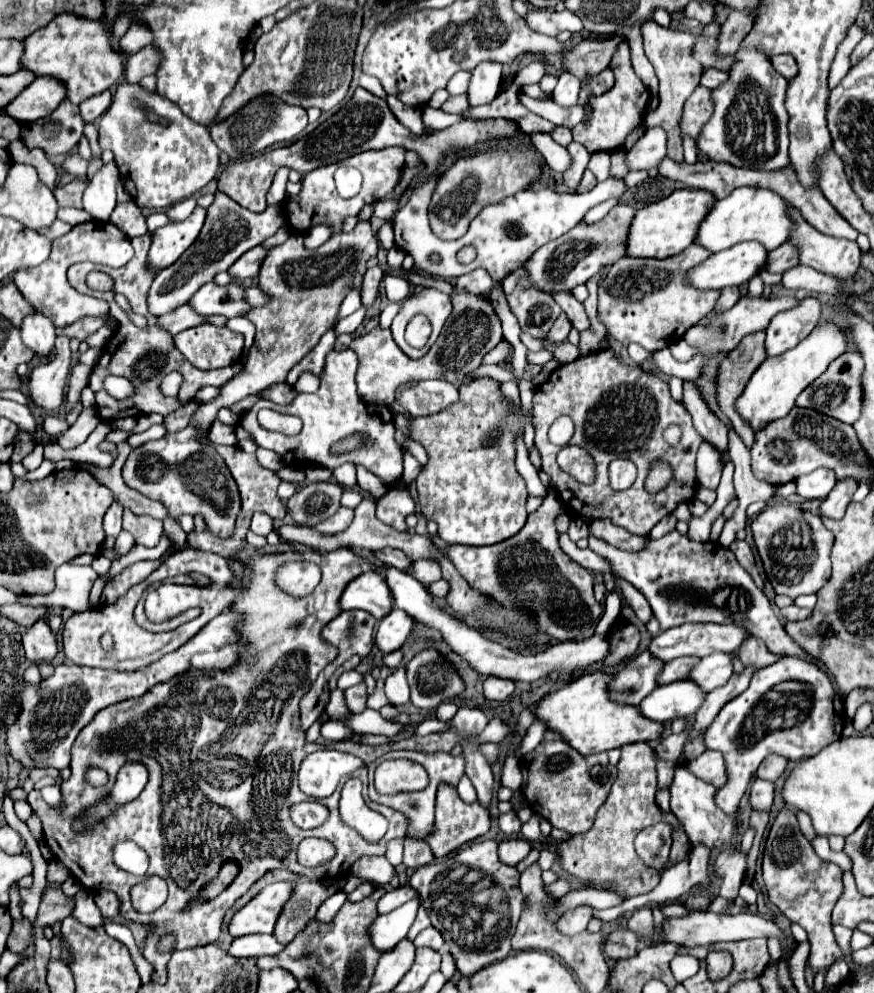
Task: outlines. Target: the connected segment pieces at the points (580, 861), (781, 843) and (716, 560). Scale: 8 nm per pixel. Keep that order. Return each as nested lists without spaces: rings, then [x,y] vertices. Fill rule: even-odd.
[[[633,743],[621,747],[621,761],[617,765],[617,781],[607,797],[607,801],[597,811],[595,823],[587,833],[573,835],[569,841],[557,843],[551,835],[545,837],[541,833],[541,817],[534,814],[521,829],[527,841],[531,843],[553,843],[559,851],[559,865],[571,877],[581,881],[581,885],[593,885],[595,889],[611,889],[621,897],[639,895],[639,877],[643,879],[643,871],[649,867],[641,863],[635,853],[633,841],[637,833],[655,823],[677,825],[677,817],[673,813],[663,813],[655,803],[657,791],[657,773],[655,773],[655,751],[647,743]]]
[[[781,809],[767,835],[763,853],[763,881],[767,897],[777,909],[793,923],[805,927],[811,941],[809,967],[813,975],[819,969],[829,969],[833,963],[843,959],[843,951],[835,941],[831,911],[843,891],[843,871],[835,863],[827,863],[813,851],[811,843],[799,829],[797,817],[791,809]]]
[[[573,519],[567,533],[573,541],[579,541],[581,537],[587,537],[589,539],[589,549],[609,561],[613,575],[619,575],[619,577],[627,579],[631,585],[635,585],[645,595],[645,599],[649,601],[649,605],[653,609],[653,615],[661,623],[661,631],[683,625],[683,623],[737,623],[739,627],[745,627],[751,635],[763,639],[767,643],[769,651],[773,651],[775,655],[799,657],[799,659],[805,659],[809,663],[817,663],[813,657],[809,657],[809,653],[805,653],[805,649],[801,649],[785,633],[783,623],[775,615],[773,605],[769,603],[765,593],[761,589],[757,589],[757,585],[749,577],[749,573],[737,563],[731,549],[721,547],[719,543],[693,543],[691,539],[687,539],[687,535],[681,535],[679,531],[671,531],[661,539],[655,539],[655,541],[651,539],[649,545],[643,551],[633,553],[633,551],[623,551],[623,549],[617,549],[617,547],[609,547],[605,541],[595,539],[589,533],[589,527],[585,523],[581,523],[581,519]]]

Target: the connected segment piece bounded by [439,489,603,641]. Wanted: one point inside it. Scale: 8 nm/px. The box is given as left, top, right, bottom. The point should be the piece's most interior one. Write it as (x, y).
(529, 573)

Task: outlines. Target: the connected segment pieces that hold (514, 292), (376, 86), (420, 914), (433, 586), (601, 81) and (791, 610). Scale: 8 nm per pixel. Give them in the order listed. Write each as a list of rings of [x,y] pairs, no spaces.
[[[517,269],[513,275],[509,275],[503,281],[503,289],[511,311],[519,319],[521,331],[537,339],[545,339],[551,325],[561,313],[555,299],[547,293],[533,291],[533,287],[527,285],[527,275],[523,269]]]
[[[361,75],[361,79],[359,79],[359,81],[361,81],[361,87],[363,87],[363,89],[367,89],[369,93],[373,93],[373,95],[377,95],[377,97],[381,97],[381,99],[385,99],[385,97],[387,97],[387,93],[383,91],[381,83],[379,83],[375,77],[369,77],[369,75],[365,77],[365,75]]]
[[[419,907],[419,911],[417,911],[417,919],[415,919],[415,923],[413,923],[413,927],[411,927],[411,931],[409,931],[409,939],[413,941],[423,929],[427,929],[431,925],[431,921],[429,921],[429,917],[427,917],[427,913],[425,913],[425,909],[423,907]]]
[[[437,581],[437,583],[423,583],[423,587],[427,587],[427,591],[433,595],[433,597],[439,597],[439,599],[443,599],[445,597],[445,593],[449,591],[449,583],[447,581]]]
[[[607,67],[605,71],[601,71],[597,77],[589,79],[585,86],[582,86],[579,93],[579,104],[583,106],[588,97],[592,94],[601,95],[605,91],[609,91],[609,87],[613,87],[615,79],[613,79],[613,71]]]
[[[791,605],[791,607],[785,607],[781,609],[781,615],[787,619],[787,621],[803,621],[807,617],[813,615],[813,609],[801,609],[797,605]]]

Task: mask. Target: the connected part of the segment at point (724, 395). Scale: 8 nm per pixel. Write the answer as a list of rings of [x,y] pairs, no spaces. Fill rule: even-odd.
[[[753,333],[753,335],[747,335],[733,351],[729,351],[723,359],[721,359],[721,363],[719,363],[719,367],[717,367],[717,403],[719,403],[719,407],[721,407],[721,411],[731,419],[731,423],[733,423],[733,427],[735,427],[735,431],[737,431],[737,435],[741,437],[741,441],[745,443],[745,445],[753,445],[753,439],[755,439],[755,435],[753,435],[753,431],[751,431],[751,427],[747,425],[747,423],[743,423],[741,419],[739,419],[739,415],[737,415],[737,411],[733,409],[733,405],[735,405],[735,401],[737,401],[737,397],[741,395],[741,391],[745,389],[745,383],[749,381],[749,375],[753,375],[753,371],[765,361],[765,347],[763,347],[763,343],[765,343],[765,333]]]

